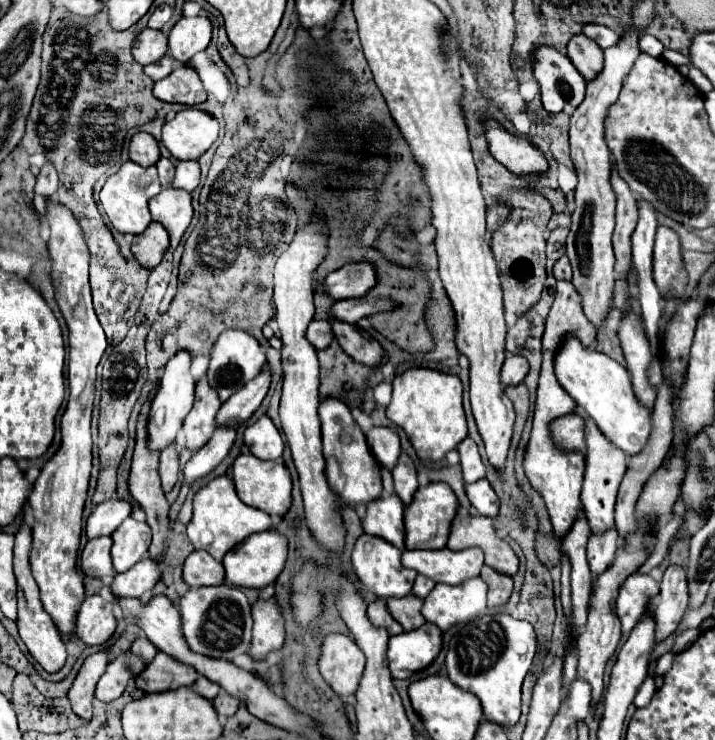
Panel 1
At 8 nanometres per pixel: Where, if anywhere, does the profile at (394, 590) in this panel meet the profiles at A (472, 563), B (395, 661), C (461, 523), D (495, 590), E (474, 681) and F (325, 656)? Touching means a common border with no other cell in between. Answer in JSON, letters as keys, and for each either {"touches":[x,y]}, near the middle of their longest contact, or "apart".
{"A":{"touches":[407,566]},"B":"apart","C":"apart","D":"apart","E":"apart","F":"apart"}

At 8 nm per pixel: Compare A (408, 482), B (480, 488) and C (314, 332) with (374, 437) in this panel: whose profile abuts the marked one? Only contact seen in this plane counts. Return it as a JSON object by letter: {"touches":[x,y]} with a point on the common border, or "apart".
{"A":{"touches":[396,461]},"B":"apart","C":"apart"}

